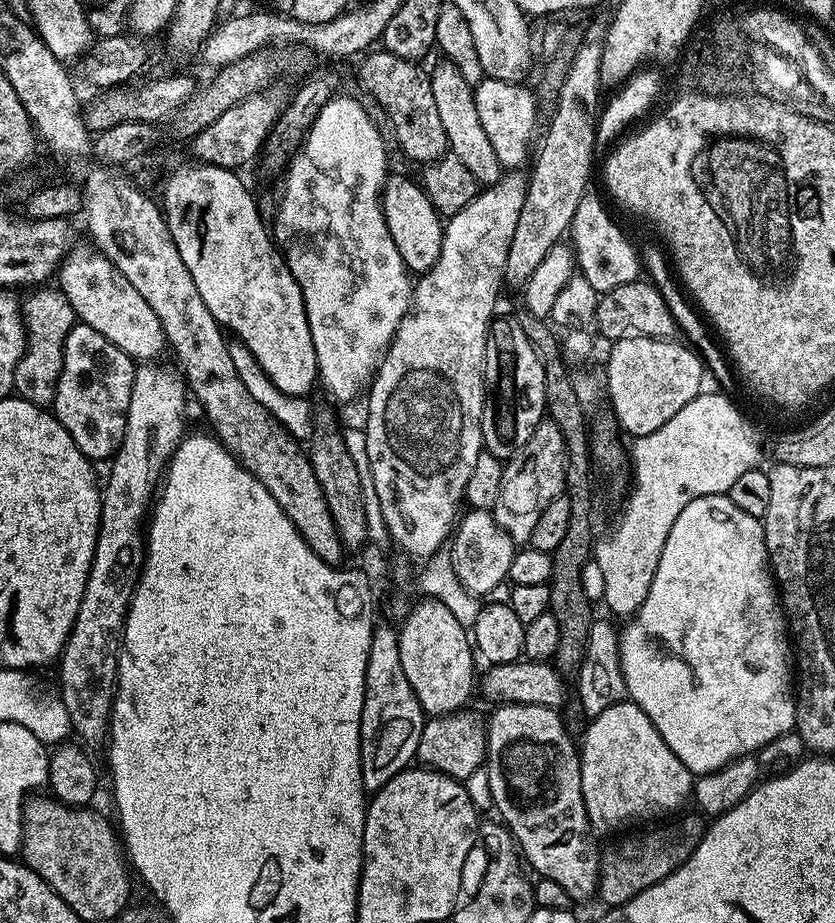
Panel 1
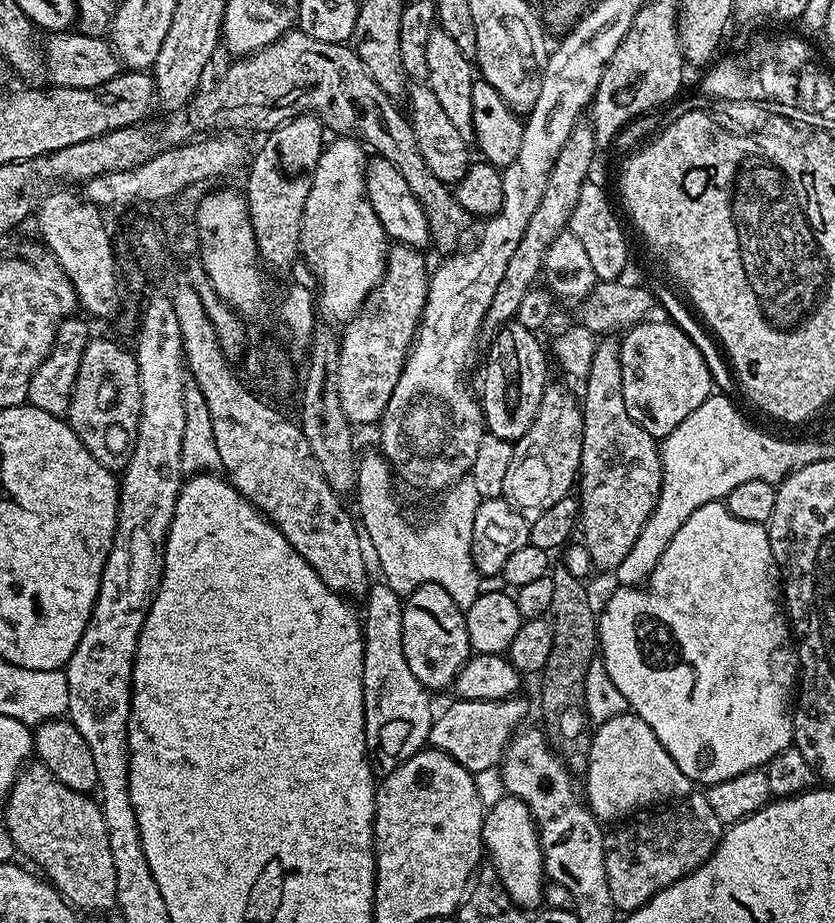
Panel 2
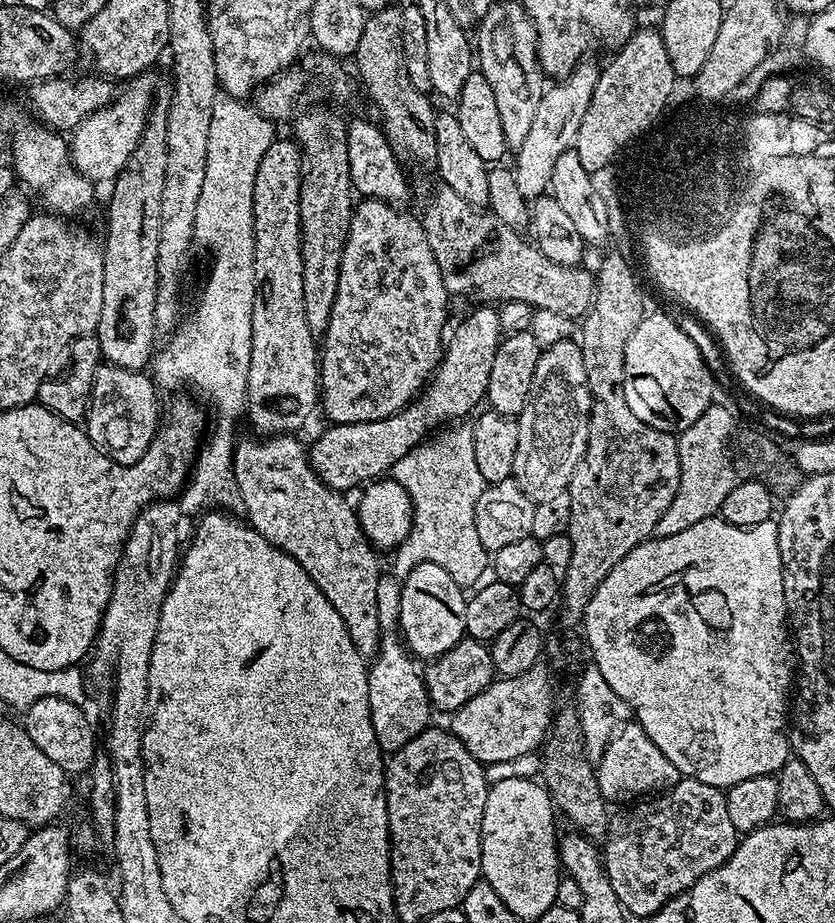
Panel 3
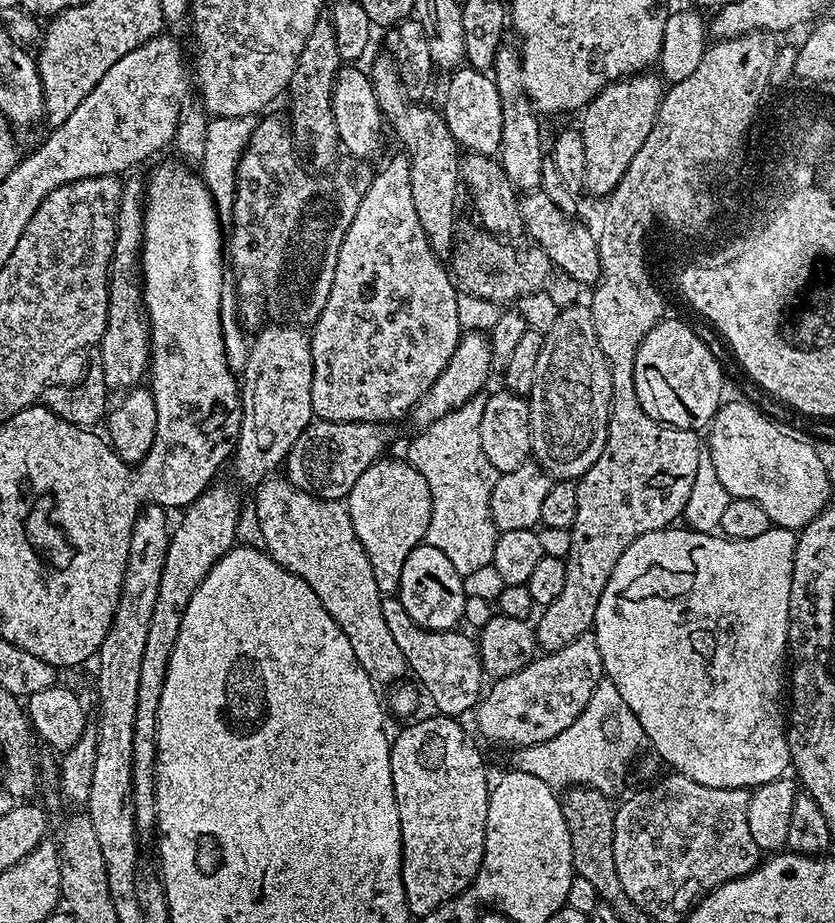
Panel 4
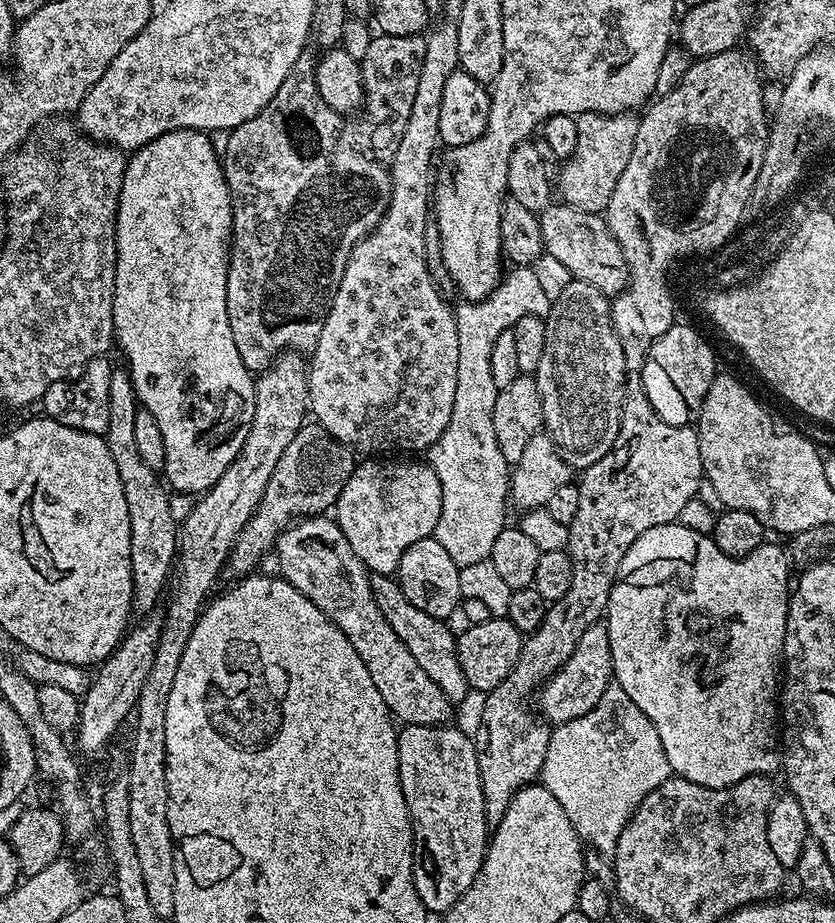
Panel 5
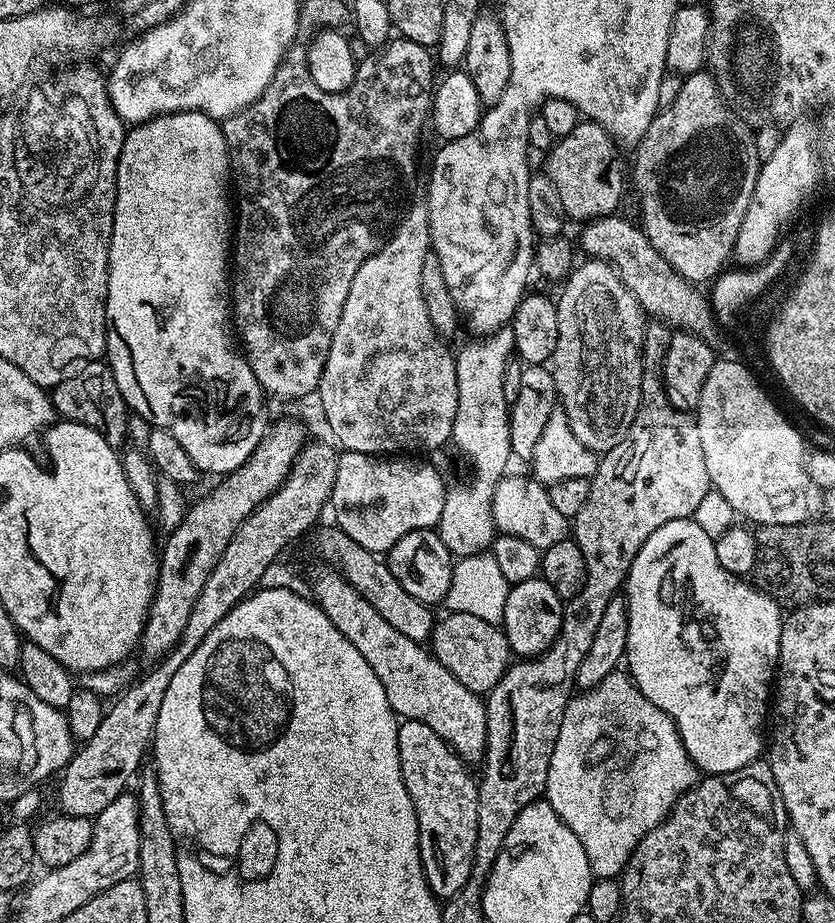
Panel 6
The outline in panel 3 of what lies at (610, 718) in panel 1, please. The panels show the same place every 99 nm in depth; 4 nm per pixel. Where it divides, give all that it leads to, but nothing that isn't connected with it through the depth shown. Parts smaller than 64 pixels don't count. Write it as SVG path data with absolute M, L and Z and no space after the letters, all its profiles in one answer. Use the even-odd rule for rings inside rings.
M635 722L623 725L612 737L608 749L599 757L596 777L605 800L609 802L632 802L637 798L667 790L682 779L674 762L670 762L670 758L666 758L666 754L662 754L662 750L654 746L654 742L650 742L646 730L642 730L642 726Z

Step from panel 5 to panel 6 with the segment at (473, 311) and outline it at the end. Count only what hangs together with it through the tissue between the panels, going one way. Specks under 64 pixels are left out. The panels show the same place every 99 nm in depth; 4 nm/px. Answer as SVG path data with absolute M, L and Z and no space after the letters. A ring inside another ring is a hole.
M502 326L483 338L472 338L455 353L458 374L458 414L454 418L451 443L468 459L472 467L472 481L456 484L444 493L442 518L438 531L442 542L459 558L487 552L497 535L492 517L492 498L498 482L509 471L508 460L513 459L510 446L510 403L502 394L503 374L513 357L516 343L514 330Z

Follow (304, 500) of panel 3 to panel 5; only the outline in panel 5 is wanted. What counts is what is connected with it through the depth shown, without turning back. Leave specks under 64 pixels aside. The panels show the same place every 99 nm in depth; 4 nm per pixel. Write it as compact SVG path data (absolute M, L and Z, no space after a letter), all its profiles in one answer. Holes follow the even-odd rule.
M321 514L301 518L289 524L276 539L275 556L277 562L280 563L279 575L287 580L290 586L294 586L294 590L298 590L310 602L314 602L314 606L318 606L318 610L322 610L322 614L326 614L328 621L334 626L338 626L338 630L342 630L342 634L346 634L350 646L354 646L354 650L358 650L358 658L362 658L366 670L370 670L370 678L374 678L374 686L378 686L378 694L382 694L382 702L386 702L388 711L401 725L447 725L451 721L448 719L452 716L453 701L448 700L446 694L442 694L442 690L438 690L438 686L434 686L434 682L430 682L430 674L426 674L426 670L422 670L422 666L418 666L414 654L410 654L410 650L406 650L402 638L398 638L398 634L394 634L390 622L386 622L382 610L378 610L376 595L372 592L370 573L358 558L358 554L354 554L354 550L350 550L350 542L346 542L346 534L342 534L335 519Z

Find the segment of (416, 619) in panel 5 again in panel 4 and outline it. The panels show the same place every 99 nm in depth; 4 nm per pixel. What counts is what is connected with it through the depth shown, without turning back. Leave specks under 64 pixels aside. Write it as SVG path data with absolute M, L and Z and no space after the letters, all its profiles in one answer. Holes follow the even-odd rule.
M385 595L380 605L382 618L386 618L386 627L390 629L390 635L398 645L398 650L402 650L407 671L417 676L415 679L423 695L427 699L429 696L433 706L436 707L433 709L439 715L453 718L463 717L463 712L471 713L479 704L482 689L486 684L486 673L480 664L477 641L473 637L471 640L466 633L460 632L461 630L435 632L419 628L414 618L406 614L402 602L395 595Z

